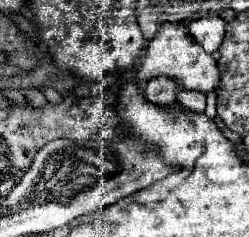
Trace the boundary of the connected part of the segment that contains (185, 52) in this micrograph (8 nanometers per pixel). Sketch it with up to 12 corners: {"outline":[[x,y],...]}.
{"outline":[[163,22],[137,78],[161,74],[211,92],[217,62],[181,22]]}

